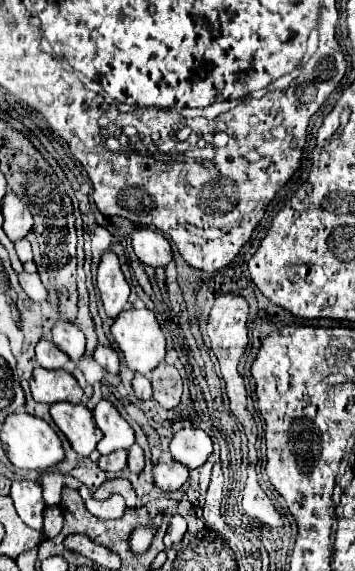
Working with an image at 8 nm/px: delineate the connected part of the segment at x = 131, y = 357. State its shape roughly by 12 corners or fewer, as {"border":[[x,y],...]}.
{"border":[[128,308],[110,326],[128,368],[150,376],[166,338],[154,312]]}

